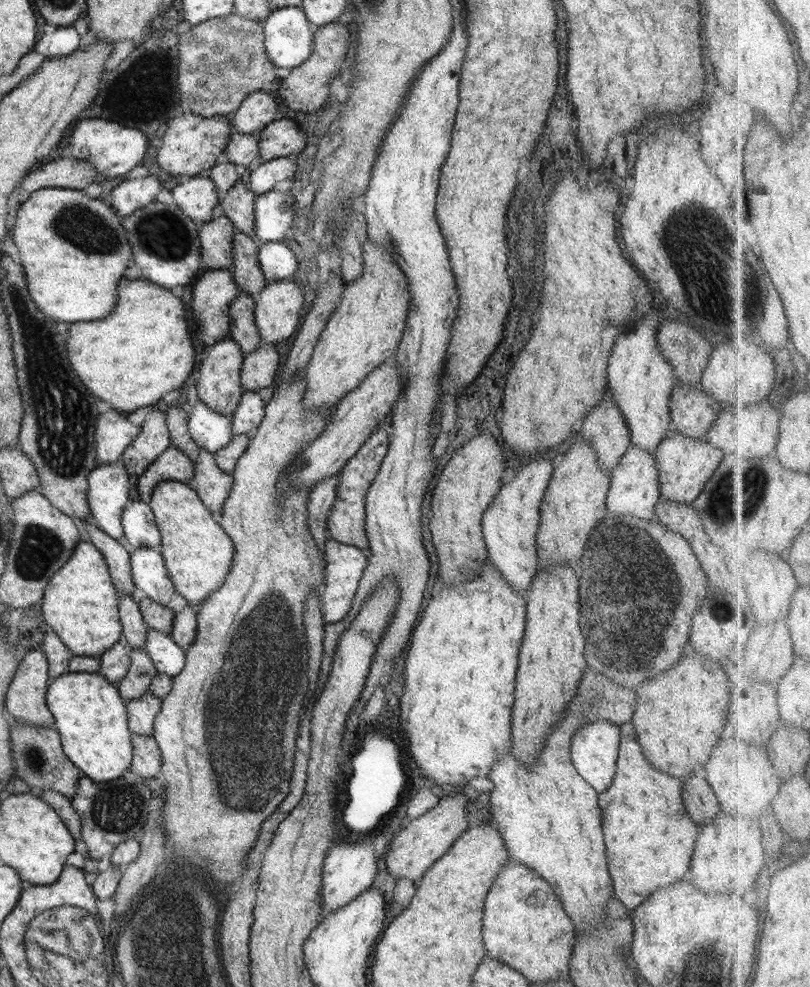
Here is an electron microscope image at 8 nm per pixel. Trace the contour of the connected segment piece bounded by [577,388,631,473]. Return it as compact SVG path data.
M608 390L600 403L586 414L577 439L586 439L598 455L600 469L611 472L630 448L630 429Z

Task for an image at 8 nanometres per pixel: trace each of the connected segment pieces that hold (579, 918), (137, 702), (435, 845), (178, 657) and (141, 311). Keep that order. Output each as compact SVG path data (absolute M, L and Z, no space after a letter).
M588 668L578 683L576 695L572 697L572 701L568 702L568 707L562 711L562 719L558 719L558 723L550 727L550 735L546 737L546 743L542 745L533 764L523 766L511 746L510 750L501 756L501 760L497 760L497 764L489 768L488 779L489 782L494 783L494 789L490 793L489 808L492 817L498 823L496 829L504 840L504 846L510 858L536 871L554 888L558 900L562 901L566 915L570 916L574 923L575 934L598 928L604 919L606 903L610 901L610 898L614 898L614 892L607 856L604 856L606 848L602 840L599 792L591 788L574 769L570 757L570 740L578 728L594 720L610 720L612 724L618 724L618 726L630 723L636 704L635 689L612 683L610 678L600 676L600 672L594 672L592 668Z
M148 692L136 699L125 701L128 726L134 734L153 735L156 715L160 712L162 699Z
M464 794L443 796L438 804L419 818L407 820L397 830L386 853L386 870L399 881L401 878L418 881L439 858L450 850L452 843L468 826L468 798Z
M149 629L144 646L158 673L173 677L182 672L186 660L185 650L170 635Z
M123 279L117 287L117 298L116 306L108 318L94 322L70 323L66 352L72 370L80 376L84 386L94 396L108 402L118 412L130 414L132 410L136 411L142 406L152 406L166 392L180 388L186 382L194 366L194 348L186 324L184 304L170 289L156 286L145 279Z

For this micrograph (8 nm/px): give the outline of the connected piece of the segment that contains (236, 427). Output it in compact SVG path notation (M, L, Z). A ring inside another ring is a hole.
M244 390L236 411L230 416L233 434L254 434L264 416L264 400L256 391Z

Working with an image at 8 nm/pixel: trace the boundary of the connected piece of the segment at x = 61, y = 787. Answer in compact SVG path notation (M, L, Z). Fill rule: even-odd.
M40 650L25 651L10 681L5 698L5 706L16 720L16 724L10 728L15 776L35 792L56 791L64 796L73 797L77 793L78 782L84 775L63 752L61 736L55 729L53 714L46 704L46 692L51 681L46 655ZM34 750L40 752L38 762L34 760Z

